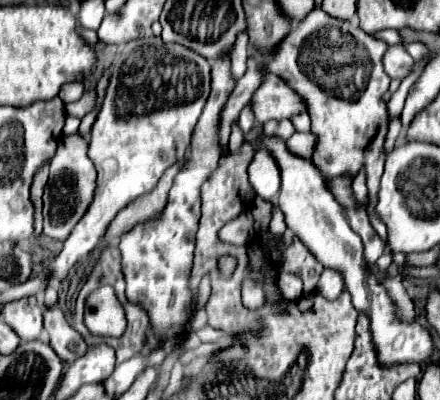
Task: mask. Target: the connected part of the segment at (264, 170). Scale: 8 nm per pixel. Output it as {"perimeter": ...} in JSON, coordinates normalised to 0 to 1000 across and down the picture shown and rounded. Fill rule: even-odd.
{"perimeter":[[[600,373],[582,378],[564,418],[564,448],[577,483],[600,503],[618,503],[632,488],[636,428],[627,423],[627,403],[618,403],[614,383],[600,383]]]}

